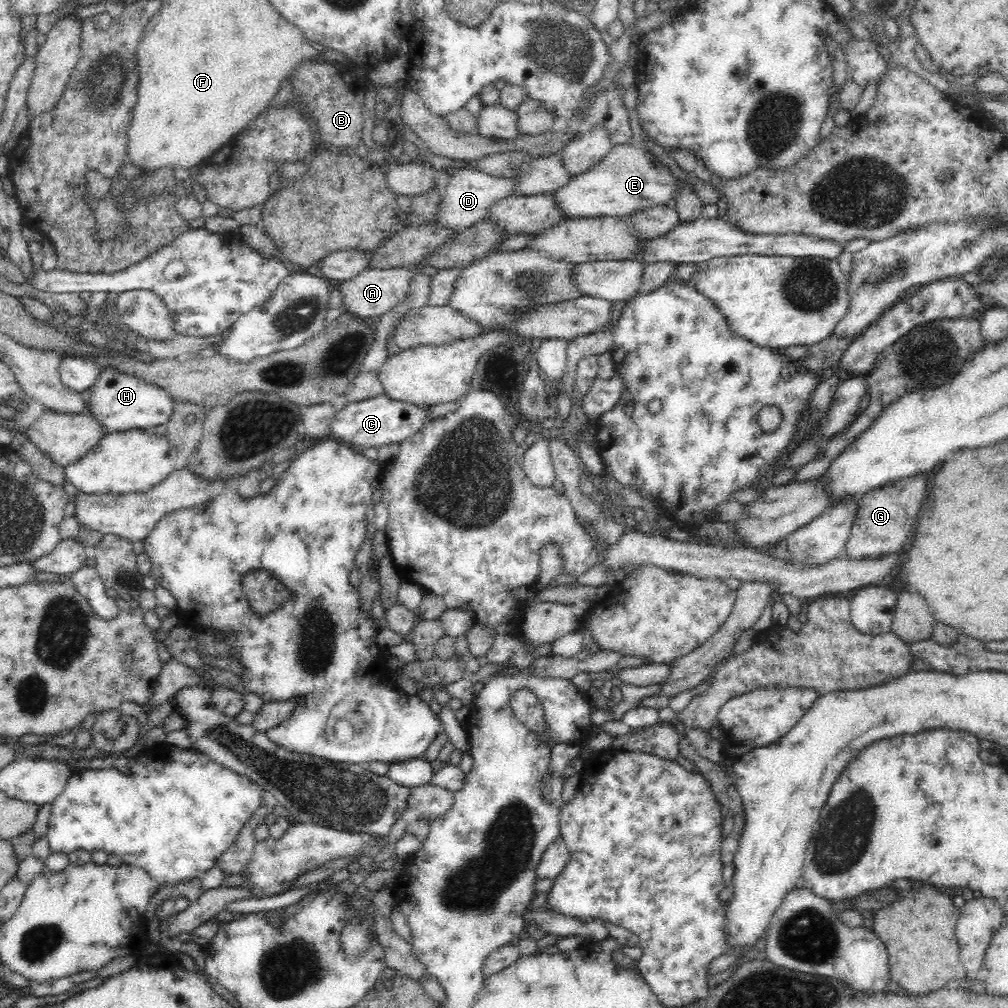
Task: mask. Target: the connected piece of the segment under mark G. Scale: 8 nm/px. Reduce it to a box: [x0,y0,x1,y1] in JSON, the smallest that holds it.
[842,473,928,561]

